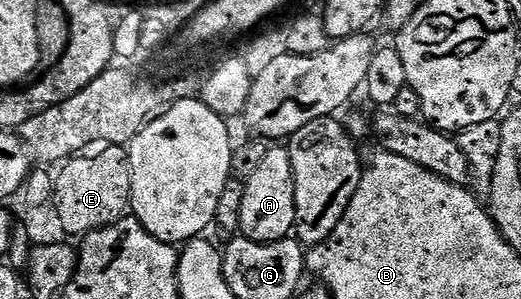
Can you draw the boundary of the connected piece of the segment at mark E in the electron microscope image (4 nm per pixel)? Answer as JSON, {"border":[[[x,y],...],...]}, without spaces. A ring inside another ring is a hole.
{"border":[[[103,146],[96,152],[99,152],[96,156],[72,156],[58,169],[55,176],[53,209],[59,215],[60,226],[76,238],[115,224],[131,212],[133,178],[127,157],[128,149],[123,146]]]}

